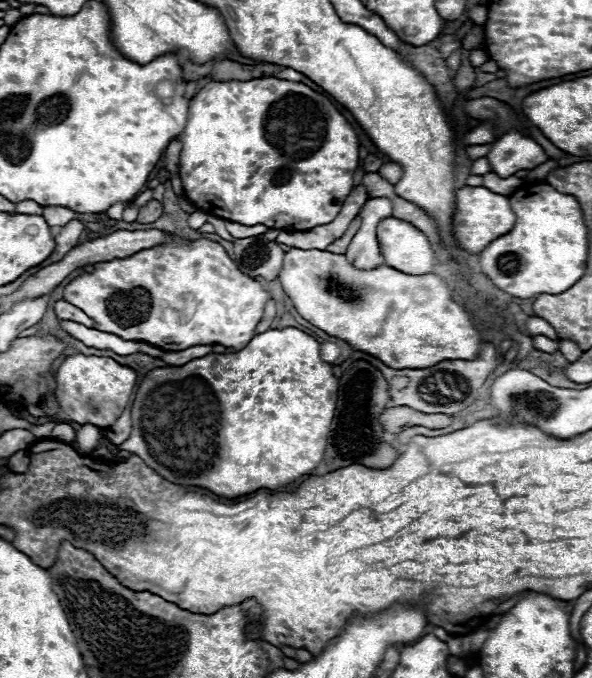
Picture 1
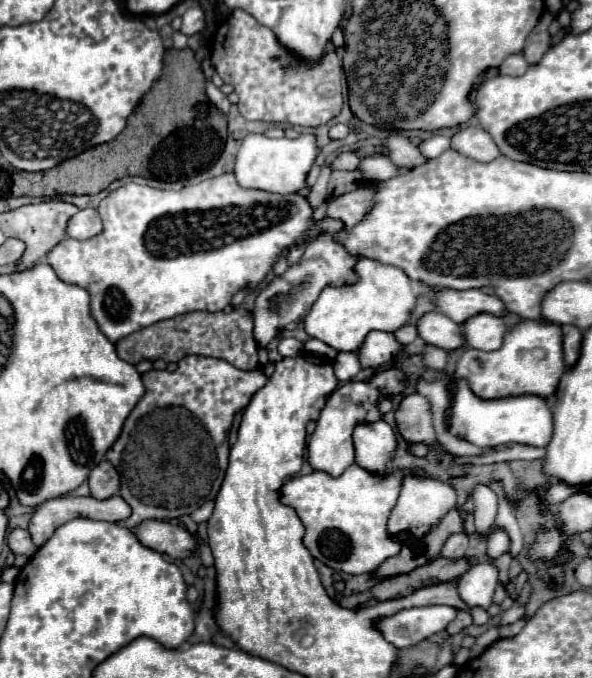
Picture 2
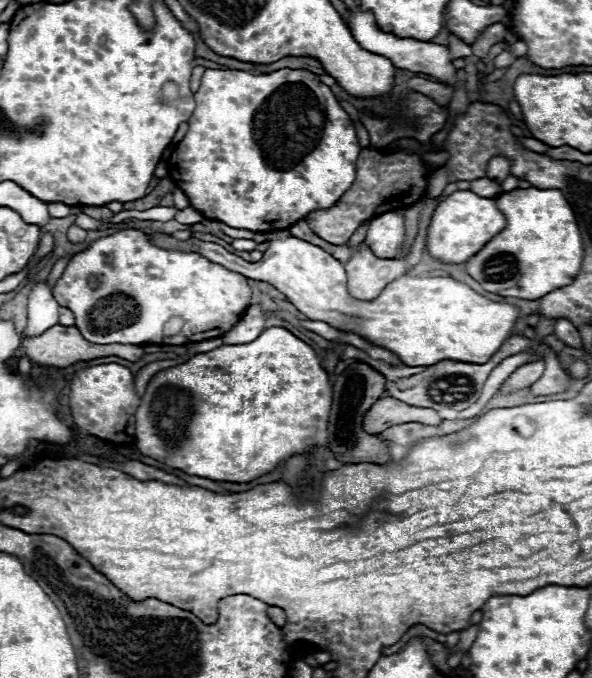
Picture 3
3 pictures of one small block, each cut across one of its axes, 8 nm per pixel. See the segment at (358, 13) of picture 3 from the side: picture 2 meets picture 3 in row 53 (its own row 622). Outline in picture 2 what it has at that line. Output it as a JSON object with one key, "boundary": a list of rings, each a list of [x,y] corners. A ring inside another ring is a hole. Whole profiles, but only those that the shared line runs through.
{"boundary":[[[422,606],[380,618],[374,622],[374,626],[390,644],[396,648],[406,648],[444,630],[454,620],[454,616],[456,610],[450,606]]]}

